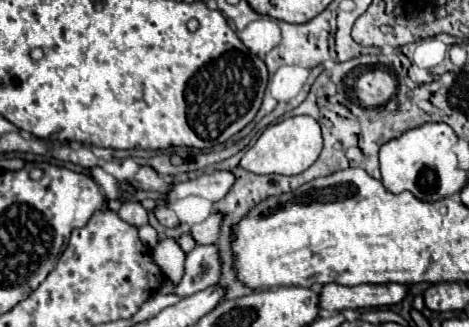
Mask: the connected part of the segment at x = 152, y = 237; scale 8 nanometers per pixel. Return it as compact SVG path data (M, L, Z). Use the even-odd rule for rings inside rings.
M146 224L144 228L138 228L138 234L140 234L140 240L144 240L144 244L148 244L150 250L156 248L156 244L158 244L158 232L150 224Z

